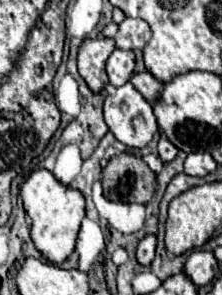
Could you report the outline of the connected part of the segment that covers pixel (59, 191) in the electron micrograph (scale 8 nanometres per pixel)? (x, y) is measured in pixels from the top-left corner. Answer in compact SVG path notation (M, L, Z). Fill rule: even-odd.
M47 169L33 171L21 187L21 199L27 215L31 217L31 241L35 249L53 265L61 265L75 249L81 219L85 217L85 199L79 191L63 187Z

